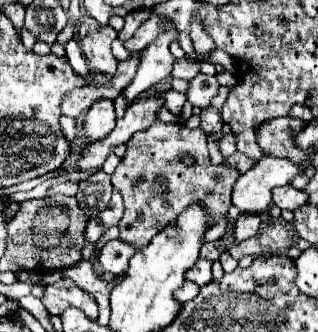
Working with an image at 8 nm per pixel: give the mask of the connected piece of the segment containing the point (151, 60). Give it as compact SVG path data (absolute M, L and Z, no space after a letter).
M166 29L160 33L158 43L150 43L142 53L140 53L140 65L138 65L138 75L132 81L132 87L124 89L122 93L126 95L128 101L138 97L140 93L148 91L152 85L158 81L170 77L174 55L170 53L168 45L176 41L178 31L176 29Z

